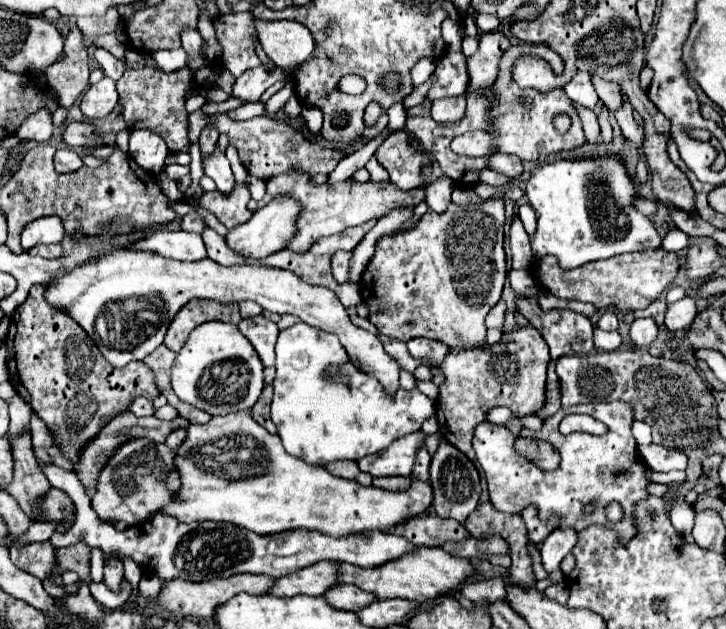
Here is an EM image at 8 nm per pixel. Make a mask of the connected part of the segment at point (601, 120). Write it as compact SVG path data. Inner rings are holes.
M604 104L602 105L602 112L597 118L603 141L606 144L611 144L613 130L609 122L609 110Z

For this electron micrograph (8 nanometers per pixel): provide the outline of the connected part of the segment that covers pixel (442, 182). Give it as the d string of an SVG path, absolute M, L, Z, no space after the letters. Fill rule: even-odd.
M442 174L438 180L434 180L432 184L426 186L426 202L430 206L430 210L434 212L444 212L446 204L450 202L450 194L452 194L454 182Z

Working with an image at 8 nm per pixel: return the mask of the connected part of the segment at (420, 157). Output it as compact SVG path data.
M404 130L392 132L378 146L374 158L388 170L390 182L400 190L418 188L420 168L426 162L432 162L426 152L422 152L420 144L414 144L414 138L404 134Z

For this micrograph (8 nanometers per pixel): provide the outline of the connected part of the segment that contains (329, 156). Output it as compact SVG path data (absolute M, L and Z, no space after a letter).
M196 110L194 114L188 116L188 122L190 122L190 128L188 128L190 142L198 142L198 136L206 126L216 128L220 134L226 134L230 146L234 146L238 150L240 162L244 164L248 174L252 174L254 178L260 178L264 182L272 180L274 176L292 174L292 172L306 172L310 176L330 174L338 166L338 162L346 156L338 148L324 148L316 140L306 138L302 130L294 128L286 120L276 120L272 116L258 116L258 118L240 122L240 120L228 118L226 114L208 116L202 110Z

